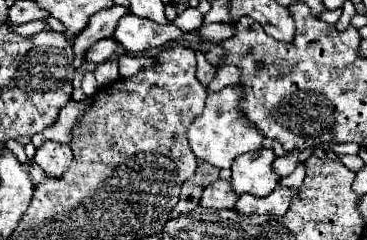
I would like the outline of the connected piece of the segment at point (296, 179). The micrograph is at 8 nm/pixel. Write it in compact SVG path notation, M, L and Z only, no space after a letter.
M299 163L291 175L281 178L280 184L285 185L285 187L299 188L305 178L305 170L304 163Z

